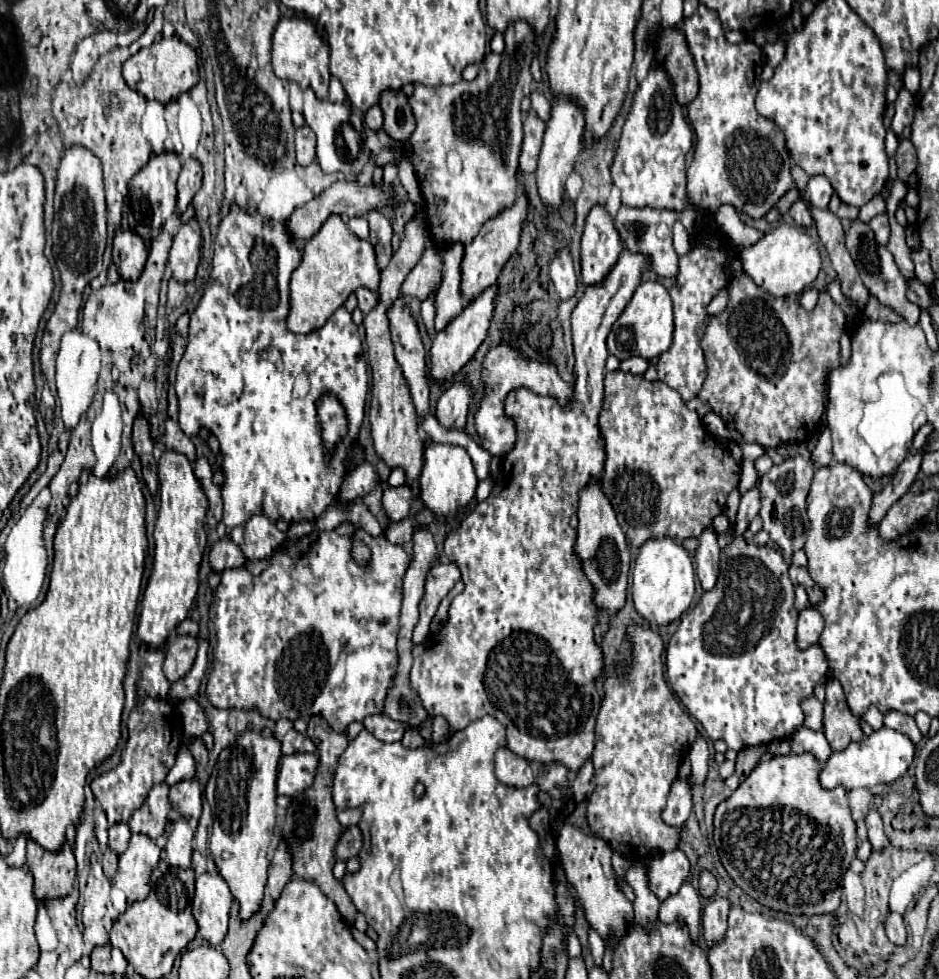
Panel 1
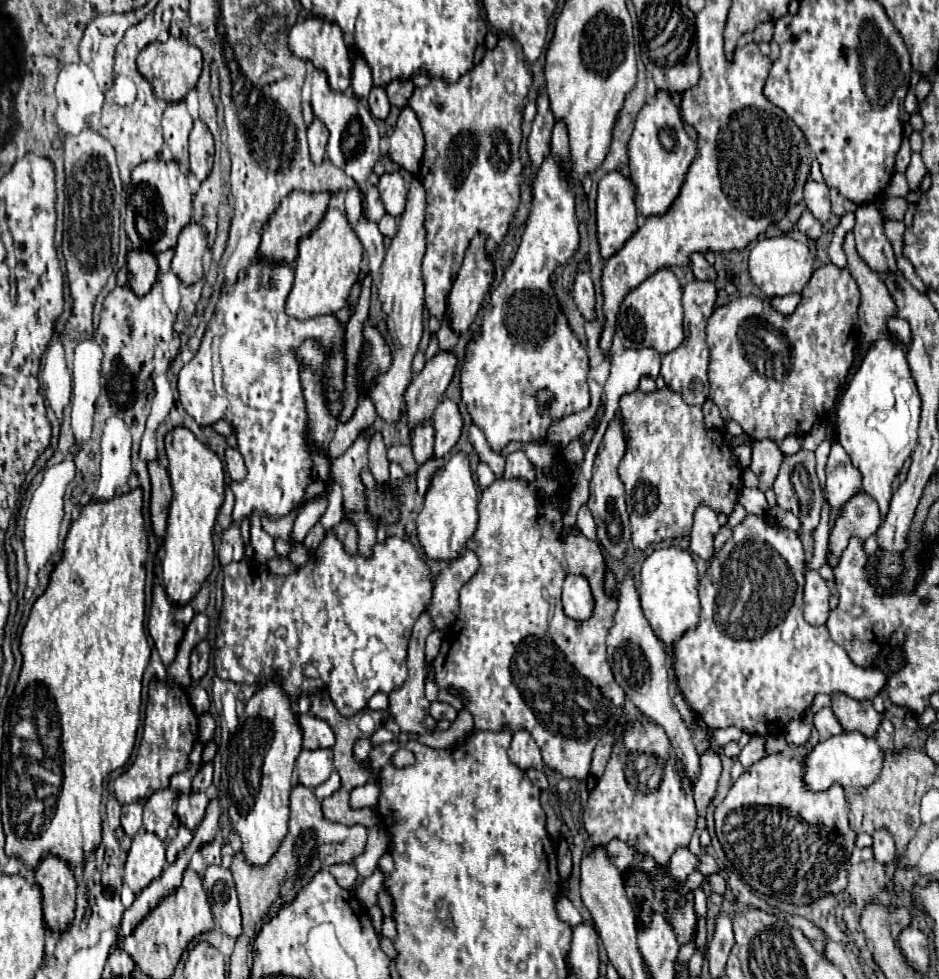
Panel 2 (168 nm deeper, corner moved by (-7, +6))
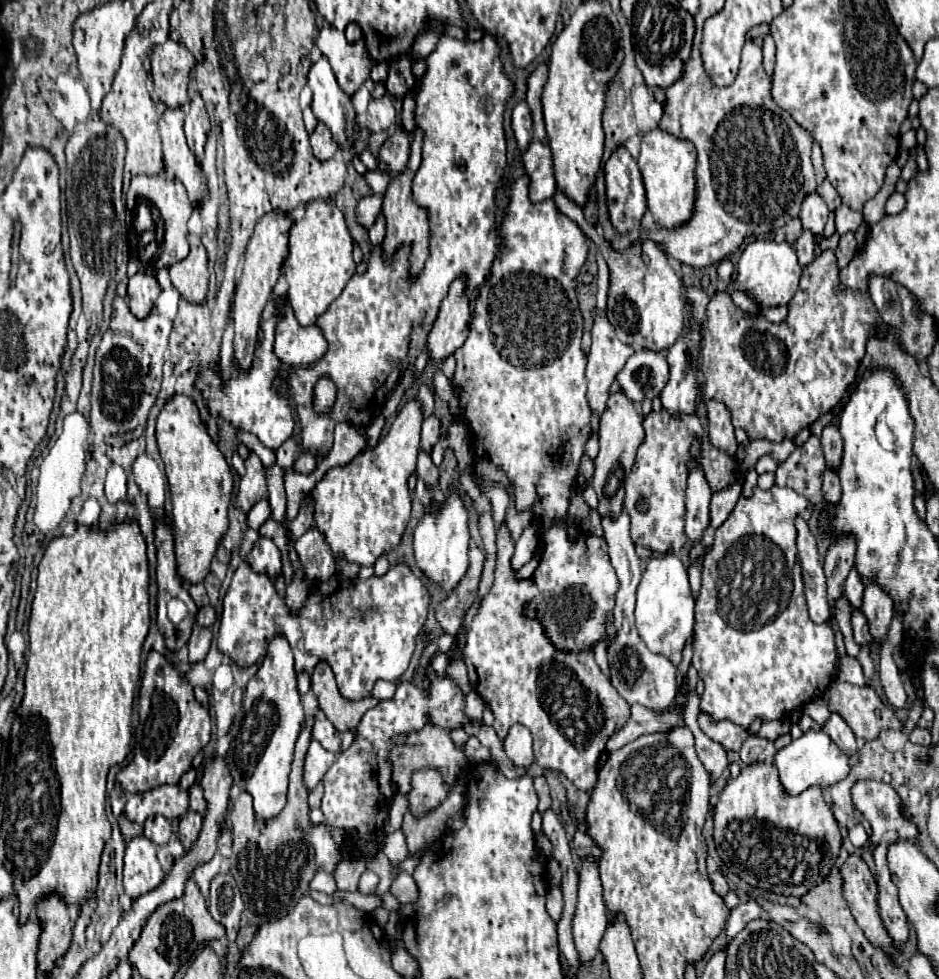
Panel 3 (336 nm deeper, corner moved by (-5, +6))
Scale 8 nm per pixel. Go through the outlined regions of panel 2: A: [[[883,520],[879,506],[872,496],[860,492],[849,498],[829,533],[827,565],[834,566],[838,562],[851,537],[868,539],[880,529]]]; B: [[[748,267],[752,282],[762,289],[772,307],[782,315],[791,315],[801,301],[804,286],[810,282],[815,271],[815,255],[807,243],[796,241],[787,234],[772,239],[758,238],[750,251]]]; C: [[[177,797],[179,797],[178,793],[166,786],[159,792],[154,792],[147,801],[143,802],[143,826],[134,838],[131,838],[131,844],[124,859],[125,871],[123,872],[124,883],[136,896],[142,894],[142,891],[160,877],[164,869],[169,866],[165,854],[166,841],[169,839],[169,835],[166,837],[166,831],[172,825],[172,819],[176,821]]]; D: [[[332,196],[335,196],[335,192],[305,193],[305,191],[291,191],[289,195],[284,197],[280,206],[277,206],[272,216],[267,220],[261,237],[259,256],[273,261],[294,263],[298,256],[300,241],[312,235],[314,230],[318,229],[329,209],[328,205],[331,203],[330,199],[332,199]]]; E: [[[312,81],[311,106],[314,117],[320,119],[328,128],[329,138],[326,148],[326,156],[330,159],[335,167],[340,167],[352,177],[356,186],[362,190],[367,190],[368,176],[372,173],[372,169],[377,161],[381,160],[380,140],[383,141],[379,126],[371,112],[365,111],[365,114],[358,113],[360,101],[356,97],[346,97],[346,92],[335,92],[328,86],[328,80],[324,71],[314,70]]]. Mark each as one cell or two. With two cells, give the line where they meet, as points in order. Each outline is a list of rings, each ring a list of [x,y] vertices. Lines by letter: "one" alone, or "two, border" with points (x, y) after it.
A: one
B: two, border (800, 292), (790, 292), (769, 298)
C: two, border (142, 828), (153, 832), (165, 843)
D: one
E: one

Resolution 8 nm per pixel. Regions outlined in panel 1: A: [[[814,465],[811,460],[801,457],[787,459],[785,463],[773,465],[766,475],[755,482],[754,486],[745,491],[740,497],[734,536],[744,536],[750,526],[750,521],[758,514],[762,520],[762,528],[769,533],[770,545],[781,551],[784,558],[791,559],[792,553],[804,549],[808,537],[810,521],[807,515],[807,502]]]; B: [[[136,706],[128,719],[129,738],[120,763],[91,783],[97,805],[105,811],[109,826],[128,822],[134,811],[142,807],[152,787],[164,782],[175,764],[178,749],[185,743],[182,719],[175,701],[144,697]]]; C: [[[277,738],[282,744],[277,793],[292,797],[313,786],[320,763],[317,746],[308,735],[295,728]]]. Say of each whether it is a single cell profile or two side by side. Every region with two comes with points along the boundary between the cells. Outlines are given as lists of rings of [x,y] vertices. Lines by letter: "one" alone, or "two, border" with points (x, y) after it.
A: two, border (758, 480), (760, 490), (758, 514)
B: one
C: two, border (315, 754), (313, 752), (294, 752), (282, 756)

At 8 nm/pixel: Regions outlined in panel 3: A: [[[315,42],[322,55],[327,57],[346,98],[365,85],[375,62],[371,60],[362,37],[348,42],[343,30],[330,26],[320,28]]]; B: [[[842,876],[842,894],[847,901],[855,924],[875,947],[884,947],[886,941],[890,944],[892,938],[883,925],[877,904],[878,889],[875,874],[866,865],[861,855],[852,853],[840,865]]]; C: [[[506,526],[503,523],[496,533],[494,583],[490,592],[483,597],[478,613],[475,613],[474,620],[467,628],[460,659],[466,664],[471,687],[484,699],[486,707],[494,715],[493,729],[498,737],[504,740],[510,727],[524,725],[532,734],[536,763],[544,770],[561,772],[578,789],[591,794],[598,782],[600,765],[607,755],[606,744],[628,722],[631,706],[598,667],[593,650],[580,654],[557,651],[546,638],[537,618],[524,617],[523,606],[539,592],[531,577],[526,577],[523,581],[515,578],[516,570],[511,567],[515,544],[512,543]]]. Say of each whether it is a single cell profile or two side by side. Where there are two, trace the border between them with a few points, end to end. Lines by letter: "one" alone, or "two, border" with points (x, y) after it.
A: one
B: one
C: one

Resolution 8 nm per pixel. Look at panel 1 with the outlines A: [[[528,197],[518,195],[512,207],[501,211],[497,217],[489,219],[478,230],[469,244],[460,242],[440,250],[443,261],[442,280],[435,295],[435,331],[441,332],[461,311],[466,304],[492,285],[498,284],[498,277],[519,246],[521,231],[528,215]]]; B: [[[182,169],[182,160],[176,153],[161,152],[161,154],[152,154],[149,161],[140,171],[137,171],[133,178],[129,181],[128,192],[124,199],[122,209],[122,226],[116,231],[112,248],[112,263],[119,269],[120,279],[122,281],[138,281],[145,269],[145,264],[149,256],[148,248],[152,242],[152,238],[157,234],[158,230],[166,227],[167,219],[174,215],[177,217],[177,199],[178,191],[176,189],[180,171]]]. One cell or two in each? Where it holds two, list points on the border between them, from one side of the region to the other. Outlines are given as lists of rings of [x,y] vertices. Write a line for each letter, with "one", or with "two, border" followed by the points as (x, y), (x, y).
A: two, border (464, 244), (460, 261), (460, 295), (466, 303)
B: two, border (121, 227), (137, 234), (148, 247)

